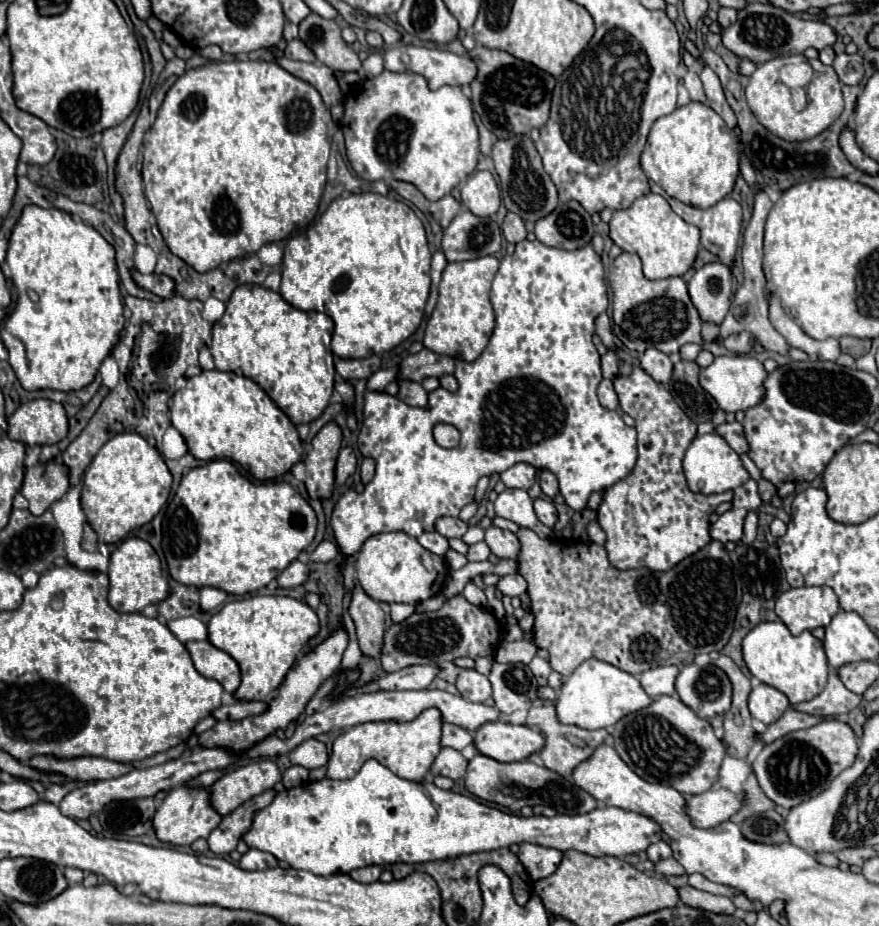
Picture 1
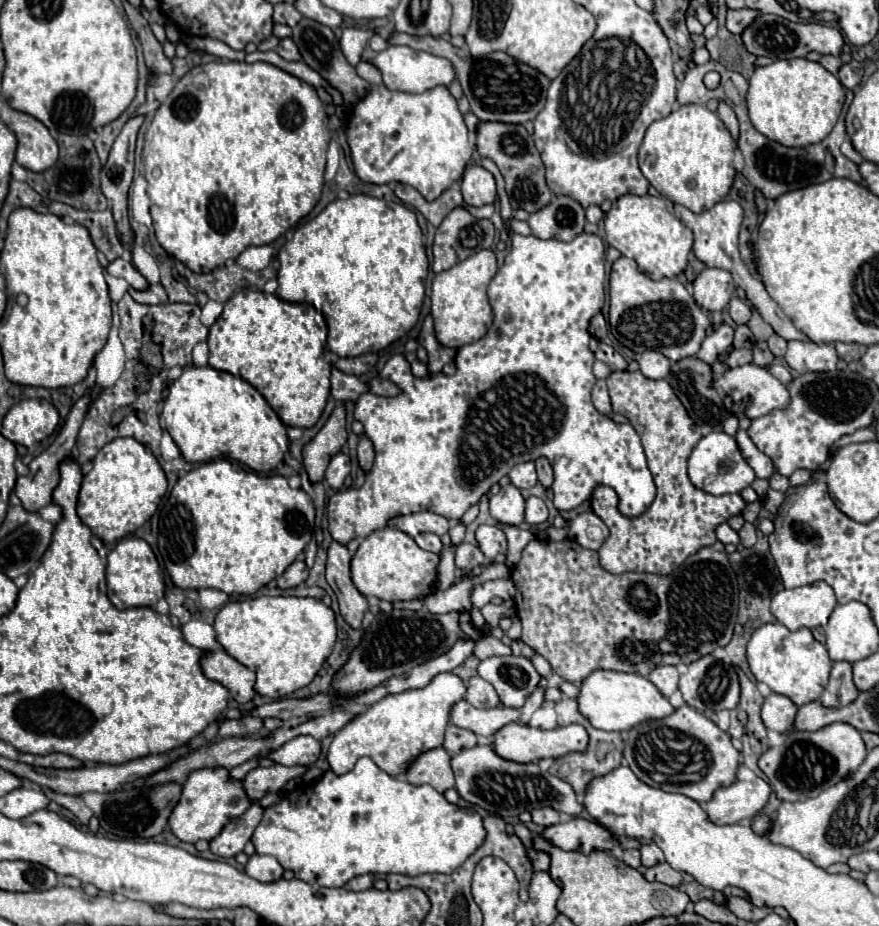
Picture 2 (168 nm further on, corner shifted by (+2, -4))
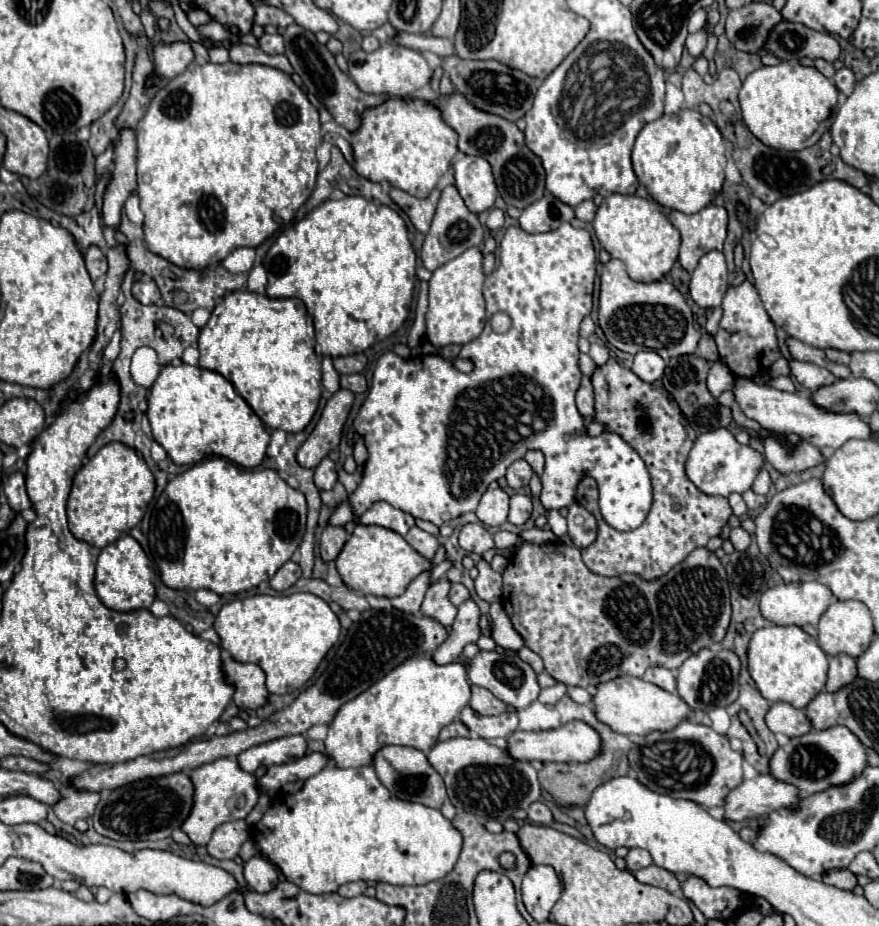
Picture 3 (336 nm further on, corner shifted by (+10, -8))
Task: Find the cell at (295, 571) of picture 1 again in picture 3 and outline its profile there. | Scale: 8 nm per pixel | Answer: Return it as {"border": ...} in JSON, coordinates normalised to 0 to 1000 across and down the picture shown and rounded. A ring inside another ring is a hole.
{"border":[[[329,605],[329,607],[322,609],[322,611],[315,616],[315,620],[308,624],[308,635],[315,637],[315,639],[322,639],[322,637],[331,635],[340,624],[342,624],[342,613],[340,613],[340,609],[336,609],[336,607]]]}

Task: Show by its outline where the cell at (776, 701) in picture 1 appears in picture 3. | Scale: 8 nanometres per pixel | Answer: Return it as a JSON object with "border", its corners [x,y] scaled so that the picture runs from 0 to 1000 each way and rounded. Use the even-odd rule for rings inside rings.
{"border":[[[882,758],[875,762],[875,767],[870,771],[870,782],[879,793],[889,790],[898,797],[923,790],[923,782],[920,782],[920,778],[916,778],[916,769],[902,765],[900,760],[893,760],[893,758]]]}

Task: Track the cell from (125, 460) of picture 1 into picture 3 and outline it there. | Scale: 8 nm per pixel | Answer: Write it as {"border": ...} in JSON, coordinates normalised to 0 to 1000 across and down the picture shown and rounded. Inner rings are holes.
{"border":[[[138,477],[117,482],[85,514],[83,529],[76,540],[78,572],[85,581],[97,583],[104,590],[119,592],[135,579],[144,577],[160,564],[167,546],[176,533],[176,516],[165,497],[156,488]]]}

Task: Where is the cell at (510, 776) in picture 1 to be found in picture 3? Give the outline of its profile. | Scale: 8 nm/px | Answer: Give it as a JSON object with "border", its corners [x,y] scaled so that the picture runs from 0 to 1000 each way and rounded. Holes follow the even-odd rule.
{"border":[[[513,797],[497,801],[497,806],[488,810],[486,821],[502,836],[513,868],[520,875],[545,879],[552,886],[572,890],[586,875],[600,875],[606,866],[615,864],[611,832],[602,823],[581,821],[575,810],[554,803],[549,797]]]}

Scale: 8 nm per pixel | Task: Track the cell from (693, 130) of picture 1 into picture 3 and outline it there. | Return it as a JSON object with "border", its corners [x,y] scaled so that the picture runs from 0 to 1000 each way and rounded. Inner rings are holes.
{"border":[[[775,119],[732,136],[718,165],[720,184],[745,218],[779,231],[807,222],[825,194],[825,156],[818,138],[795,119]]]}

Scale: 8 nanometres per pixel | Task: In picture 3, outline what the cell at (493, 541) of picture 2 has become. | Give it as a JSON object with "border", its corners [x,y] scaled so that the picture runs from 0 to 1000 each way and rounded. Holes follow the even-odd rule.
{"border":[[[529,566],[527,572],[522,575],[522,590],[531,596],[549,598],[559,594],[563,587],[561,587],[561,579],[549,566]]]}

